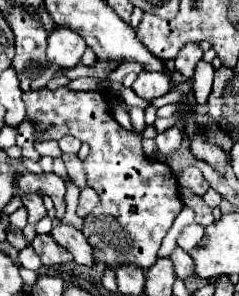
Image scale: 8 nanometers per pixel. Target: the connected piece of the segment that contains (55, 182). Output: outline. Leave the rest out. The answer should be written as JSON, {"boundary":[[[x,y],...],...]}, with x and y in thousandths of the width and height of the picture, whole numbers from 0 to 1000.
{"boundary":[[[88,578],[71,591],[71,639],[79,652],[155,652],[155,659],[205,659],[230,686],[238,733],[264,733],[272,720],[272,618],[255,598],[238,598],[213,578],[172,578],[172,584],[130,584],[130,578]]]}

